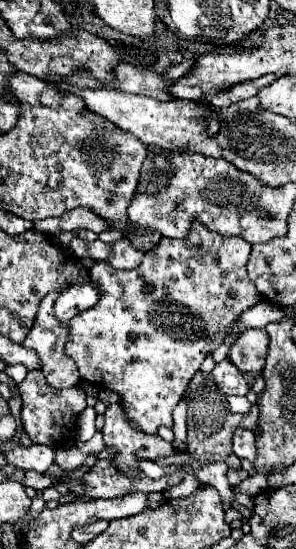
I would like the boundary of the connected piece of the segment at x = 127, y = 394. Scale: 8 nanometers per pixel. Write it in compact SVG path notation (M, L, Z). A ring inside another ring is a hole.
M196 222L192 232L182 240L162 238L146 252L142 264L134 270L116 270L108 266L108 262L96 262L90 268L90 280L100 290L100 300L94 308L70 320L66 356L76 362L84 382L114 390L120 396L130 426L144 434L158 434L160 426L172 428L174 406L180 402L190 378L200 370L204 356L216 350L230 332L232 322L258 302L258 290L246 272L250 248L252 246L244 238L226 238ZM114 338L130 340L126 356L124 346Z

